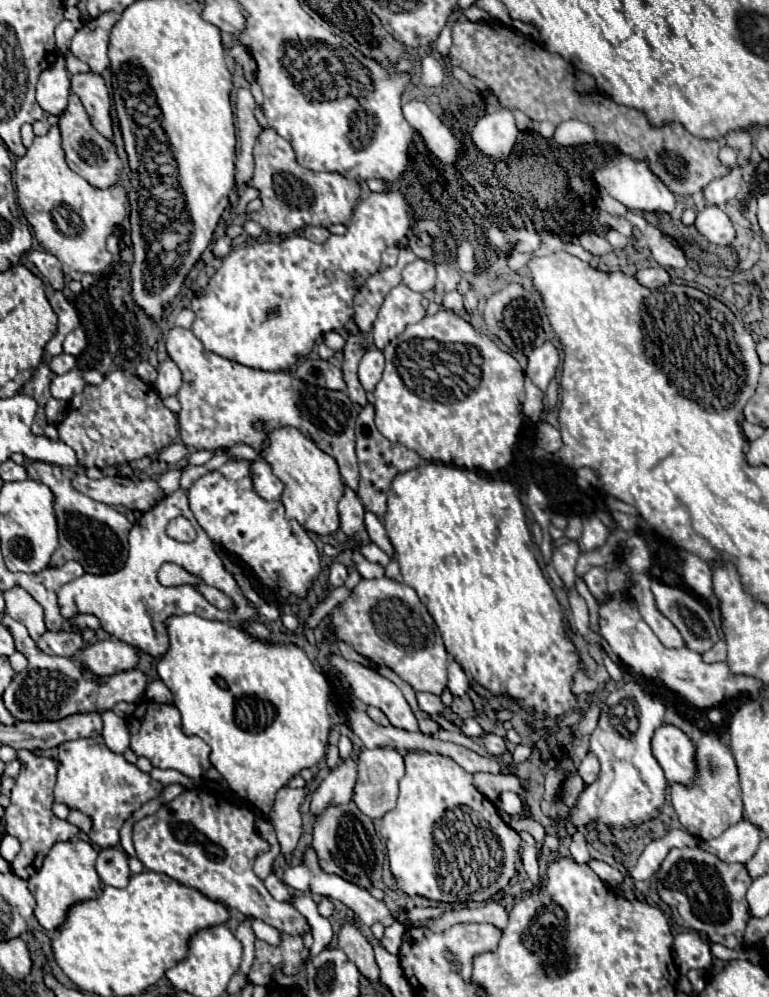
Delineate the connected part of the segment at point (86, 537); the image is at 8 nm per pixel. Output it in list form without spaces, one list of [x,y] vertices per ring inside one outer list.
[[[32,461],[28,465],[32,479],[46,483],[56,495],[56,515],[58,515],[58,535],[60,545],[50,559],[50,567],[62,567],[66,561],[78,561],[86,573],[106,575],[120,571],[128,559],[128,533],[132,523],[110,505],[94,501],[72,487],[74,471],[42,461]]]

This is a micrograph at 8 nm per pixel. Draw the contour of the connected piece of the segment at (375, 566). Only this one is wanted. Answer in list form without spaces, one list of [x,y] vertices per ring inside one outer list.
[[[352,551],[352,563],[356,565],[356,569],[360,571],[360,575],[366,579],[374,579],[374,577],[382,577],[384,575],[384,567],[380,563],[372,563],[368,561],[362,553]]]

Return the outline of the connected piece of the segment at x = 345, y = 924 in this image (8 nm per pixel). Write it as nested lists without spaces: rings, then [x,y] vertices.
[[[346,917],[342,921],[342,927],[338,931],[338,947],[346,953],[346,957],[358,967],[358,971],[370,979],[378,981],[378,965],[374,961],[374,951],[372,945],[364,939],[364,935],[358,931],[356,921],[352,917]]]

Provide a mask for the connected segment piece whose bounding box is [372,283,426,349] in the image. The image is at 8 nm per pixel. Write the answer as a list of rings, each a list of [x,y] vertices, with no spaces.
[[[402,283],[386,295],[372,327],[373,340],[378,349],[384,349],[386,343],[406,329],[406,325],[418,323],[424,317],[426,311],[420,301],[422,293],[414,293]]]

